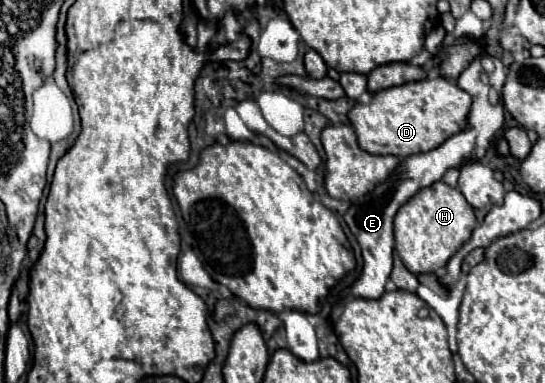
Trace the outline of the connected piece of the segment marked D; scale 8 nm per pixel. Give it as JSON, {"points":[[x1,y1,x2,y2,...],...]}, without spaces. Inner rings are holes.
{"points":[[439,76,379,90,371,96,369,104,357,102,347,116,355,128,361,150,383,156,409,156,433,150,449,136,463,130,467,124,469,108,471,96,455,82]]}

